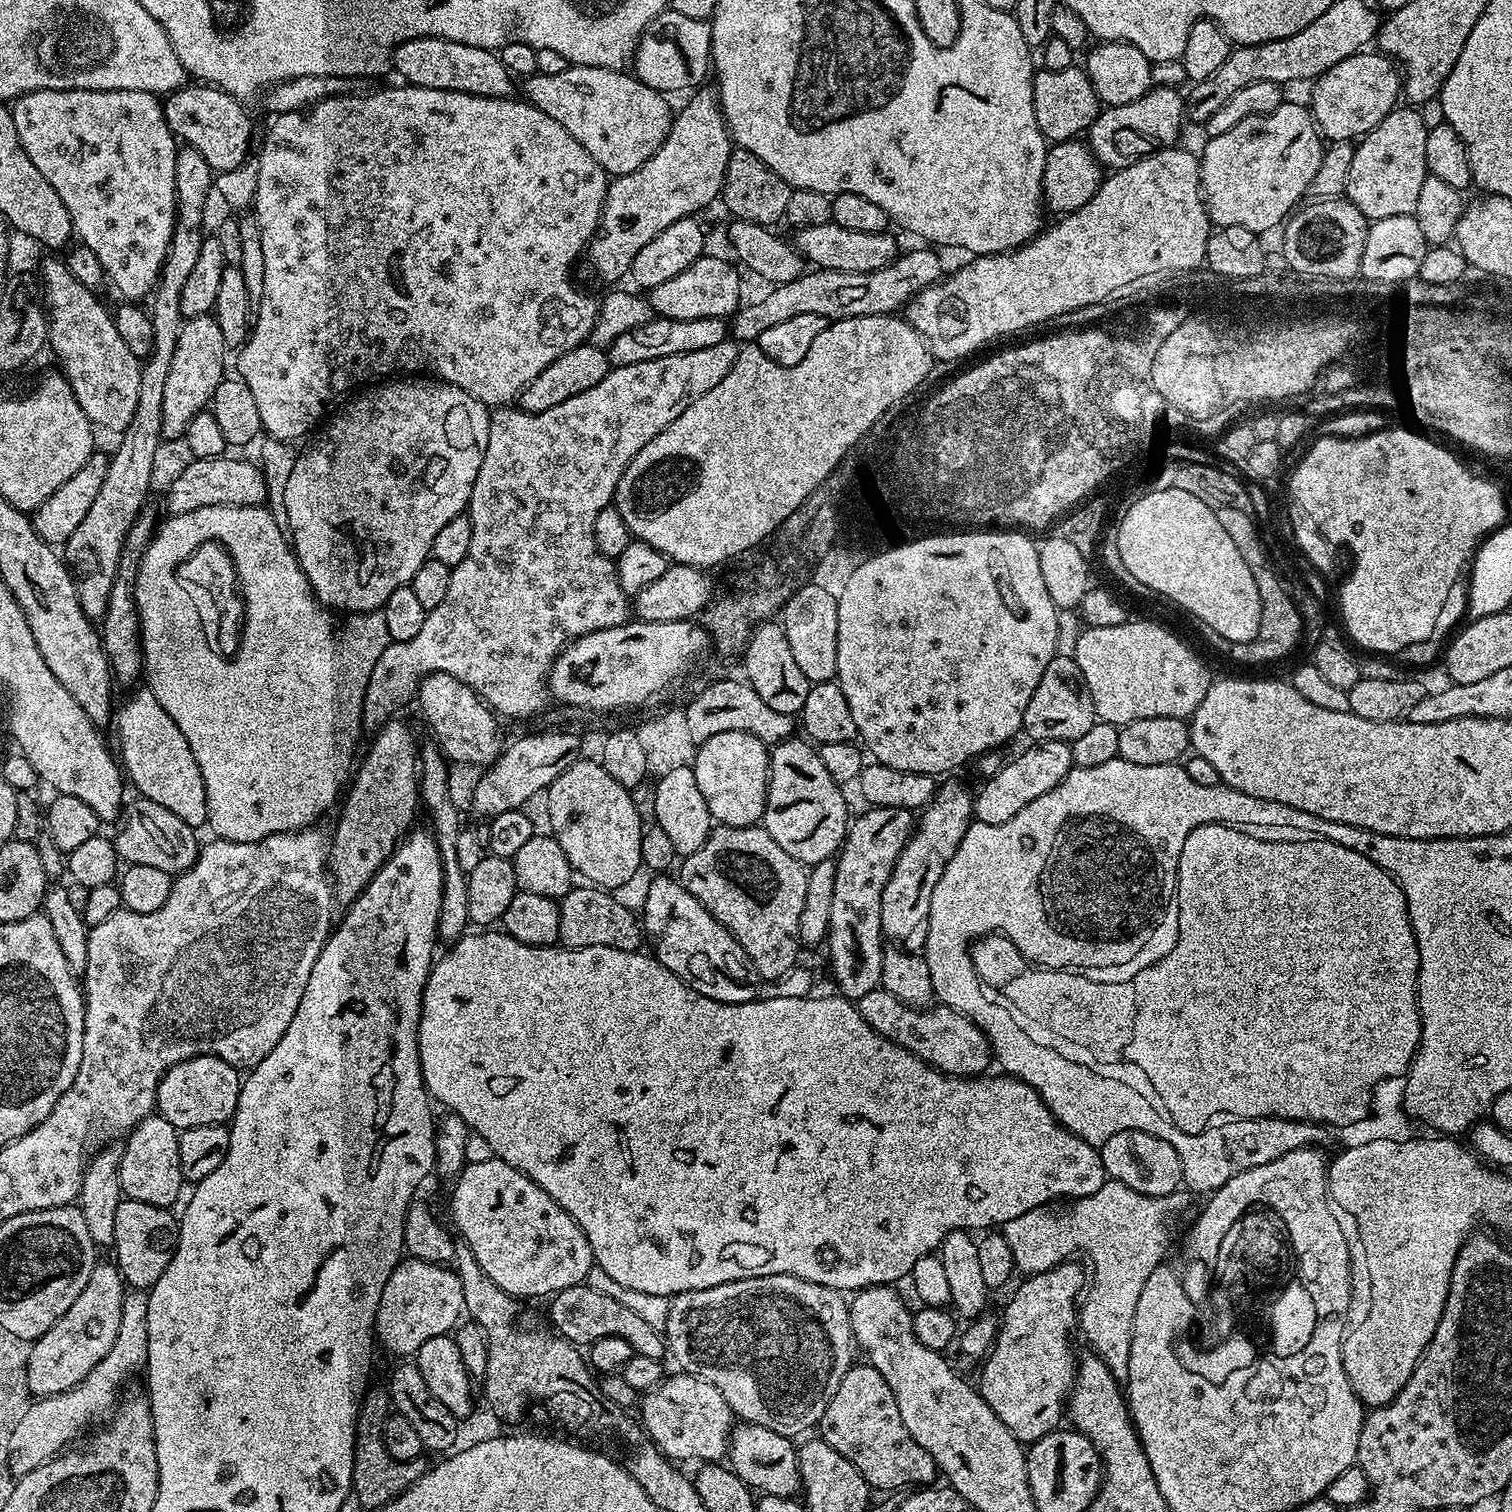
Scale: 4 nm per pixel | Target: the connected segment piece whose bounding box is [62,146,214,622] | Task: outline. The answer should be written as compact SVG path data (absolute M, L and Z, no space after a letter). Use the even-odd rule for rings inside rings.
M187 146L176 149L174 158L174 180L176 186L176 225L170 242L170 250L164 259L160 271L160 280L150 298L150 315L154 326L154 346L152 353L143 361L138 382L138 406L134 418L119 433L120 445L116 453L111 453L108 461L106 482L98 490L98 498L90 505L86 518L74 534L70 534L68 543L62 552L75 573L76 593L82 610L93 622L103 621L110 590L116 581L116 571L120 565L120 555L126 538L134 522L145 511L144 503L148 500L148 491L152 488L152 471L156 468L156 455L162 445L162 393L166 390L166 378L170 374L170 362L174 362L174 350L178 346L178 334L184 329L186 318L182 314L182 285L198 259L198 250L206 238L204 232L204 207L208 204L208 195L214 192L214 173L206 158L198 150Z

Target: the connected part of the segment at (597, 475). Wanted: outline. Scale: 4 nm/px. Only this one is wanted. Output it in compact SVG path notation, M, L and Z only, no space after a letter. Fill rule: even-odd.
M729 338L718 342L718 346L709 346L706 350L694 350L694 354L670 354L670 358L654 358L650 362L634 362L634 366L612 368L606 374L606 378L598 382L598 386L590 386L590 390L582 390L582 394L574 394L574 398L566 398L566 402L561 402L550 410L529 414L521 412L516 406L497 407L488 418L486 454L482 458L482 466L478 469L478 478L474 478L474 490L470 494L466 509L472 527L470 554L466 554L460 565L452 569L450 591L446 594L446 598L442 598L441 604L434 606L434 610L428 613L426 622L422 622L422 630L418 630L418 634L410 642L405 644L393 642L386 646L386 650L382 650L382 658L378 658L378 663L374 665L374 674L370 674L370 682L366 686L363 727L377 730L388 723L399 713L396 711L403 704L408 704L411 700L413 703L421 679L431 676L433 672L450 674L466 682L480 695L481 700L501 717L513 716L516 720L524 720L527 716L538 715L547 706L548 700L550 701L548 675L552 673L552 663L564 651L569 641L591 632L629 623L630 620L630 598L618 582L613 557L601 554L594 542L594 518L598 518L598 510L607 508L613 503L618 478L622 478L626 466L630 466L630 458L634 458L634 454L638 454L638 450L642 450L642 446L646 446L650 438L662 434L662 430L666 430L666 426L670 426L670 422L674 422L674 418L678 418L678 414L682 414L682 410L686 410L686 406L690 406L692 400L702 398L706 390L714 390L714 386L718 386L718 382L722 382L722 378L730 374L730 366L734 366L739 353L737 341Z

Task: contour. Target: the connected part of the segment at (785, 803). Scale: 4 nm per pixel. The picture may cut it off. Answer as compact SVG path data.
M789 738L775 745L768 765L768 797L762 827L790 854L805 866L833 859L844 842L850 815L841 785L830 778L822 766L819 751L807 739Z

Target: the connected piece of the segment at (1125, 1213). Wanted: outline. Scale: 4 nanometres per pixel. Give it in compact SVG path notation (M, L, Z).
M1105 1179L1101 1190L1094 1195L1083 1196L1071 1201L1068 1206L1045 1206L1027 1211L1019 1218L1002 1225L1002 1235L1014 1254L1017 1269L1023 1275L1045 1272L1056 1265L1067 1263L1078 1254L1088 1256L1092 1262L1090 1285L1086 1294L1088 1299L1081 1301L1078 1310L1078 1328L1090 1342L1095 1355L1106 1362L1109 1370L1119 1380L1127 1379L1130 1358L1130 1342L1133 1340L1134 1315L1139 1295L1146 1281L1161 1264L1172 1240L1176 1226L1176 1212L1188 1204L1189 1193L1177 1190L1170 1194L1152 1197L1132 1190L1120 1181Z

